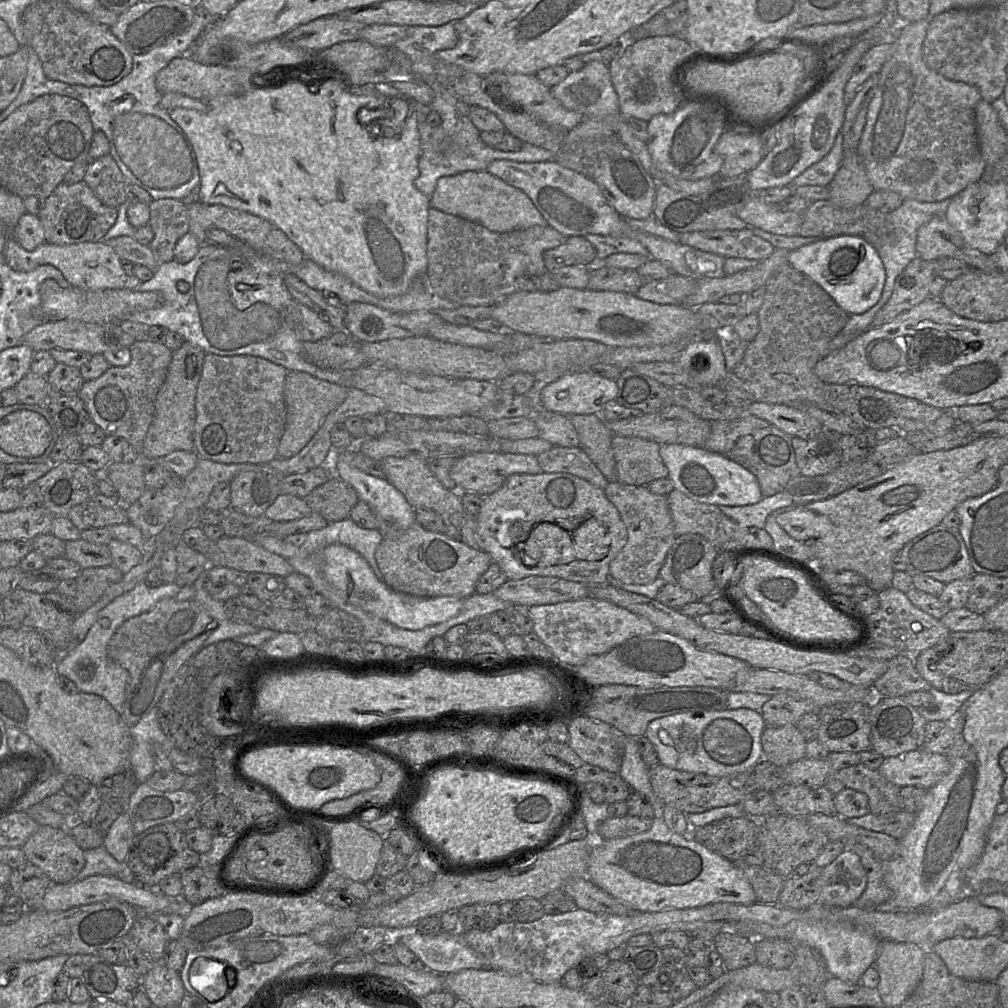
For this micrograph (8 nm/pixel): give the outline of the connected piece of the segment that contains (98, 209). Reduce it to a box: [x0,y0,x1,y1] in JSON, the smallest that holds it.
[37,180,118,245]

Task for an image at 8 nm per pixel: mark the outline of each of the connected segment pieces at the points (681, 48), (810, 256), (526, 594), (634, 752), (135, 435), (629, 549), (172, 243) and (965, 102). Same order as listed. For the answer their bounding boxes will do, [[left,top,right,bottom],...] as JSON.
[[609,37,696,121],[788,236,886,315],[493,576,589,607],[618,738,664,819],[78,340,172,453],[604,482,674,585],[148,198,190,263],[857,17,987,202]]

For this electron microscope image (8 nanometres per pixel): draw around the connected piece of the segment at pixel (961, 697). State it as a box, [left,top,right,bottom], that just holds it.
[915,689,974,722]

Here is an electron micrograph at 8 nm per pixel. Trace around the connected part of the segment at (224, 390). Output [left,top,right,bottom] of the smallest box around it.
[194,354,288,464]

